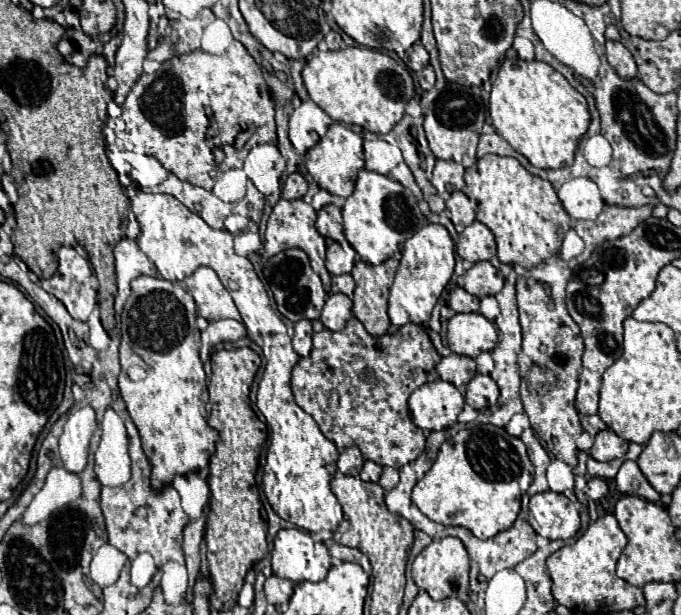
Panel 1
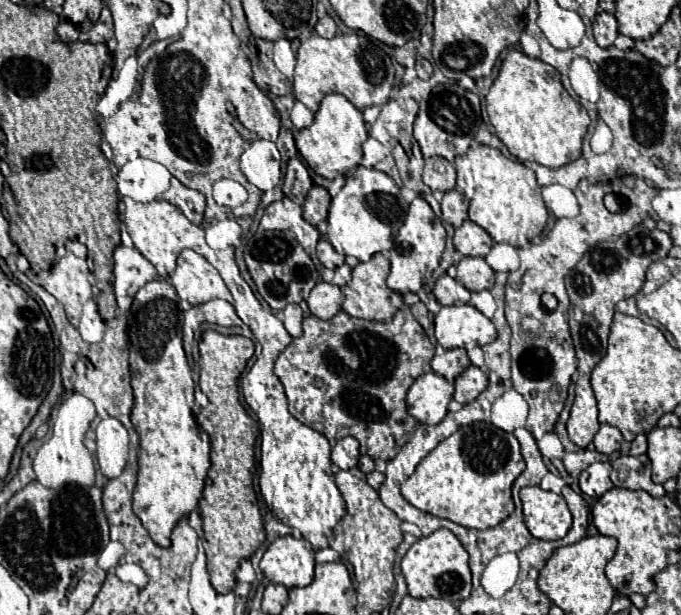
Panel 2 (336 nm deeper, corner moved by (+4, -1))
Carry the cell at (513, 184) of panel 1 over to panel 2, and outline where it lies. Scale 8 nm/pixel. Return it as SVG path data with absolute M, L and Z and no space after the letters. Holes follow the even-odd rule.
M476 143L468 153L456 157L456 191L470 197L470 221L478 223L498 243L524 247L542 233L548 221L548 209L540 195L540 185L532 169L524 163L504 157L498 149Z

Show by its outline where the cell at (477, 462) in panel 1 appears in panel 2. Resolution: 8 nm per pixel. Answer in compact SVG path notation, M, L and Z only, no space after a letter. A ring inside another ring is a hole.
M472 423L440 441L402 483L404 499L436 517L450 519L462 527L488 529L510 515L512 483L524 471L518 439L492 423Z

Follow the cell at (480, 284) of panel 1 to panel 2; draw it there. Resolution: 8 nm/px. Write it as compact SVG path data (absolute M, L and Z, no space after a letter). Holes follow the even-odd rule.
M464 257L456 265L456 279L468 289L468 291L482 291L492 289L494 285L494 271L482 257Z

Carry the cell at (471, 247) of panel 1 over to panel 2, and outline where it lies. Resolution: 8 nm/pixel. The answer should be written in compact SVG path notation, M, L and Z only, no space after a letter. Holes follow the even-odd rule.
M464 221L454 233L454 245L462 255L486 257L494 245L494 239L474 221Z

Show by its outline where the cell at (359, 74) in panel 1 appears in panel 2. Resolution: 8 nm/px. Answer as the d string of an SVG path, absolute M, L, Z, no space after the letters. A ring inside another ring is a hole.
M338 33L332 39L312 35L304 39L298 47L296 67L294 67L294 95L312 113L318 111L320 101L328 93L346 95L358 109L364 109L368 105L386 103L392 87L394 87L392 61L366 35Z

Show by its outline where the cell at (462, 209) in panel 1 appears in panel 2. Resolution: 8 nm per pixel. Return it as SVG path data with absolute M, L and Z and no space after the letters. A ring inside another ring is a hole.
M456 189L446 191L440 205L442 205L444 223L450 223L452 227L460 227L468 219L468 203L466 203L464 195L458 193Z

